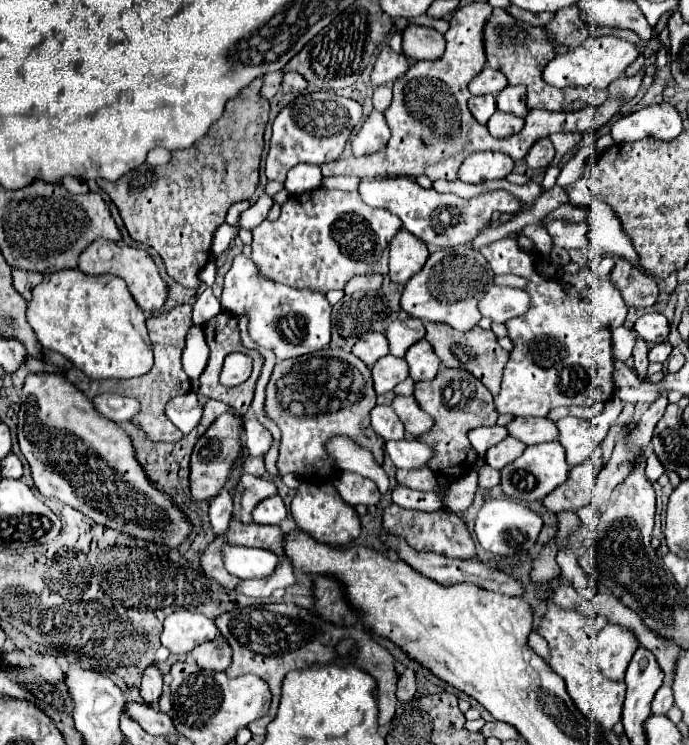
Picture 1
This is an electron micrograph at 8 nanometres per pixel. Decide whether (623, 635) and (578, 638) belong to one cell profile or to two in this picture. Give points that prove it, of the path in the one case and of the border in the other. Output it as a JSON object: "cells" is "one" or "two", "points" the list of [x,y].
{"cells":"two","points":[[596,638],[598,636],[598,633],[609,622]]}

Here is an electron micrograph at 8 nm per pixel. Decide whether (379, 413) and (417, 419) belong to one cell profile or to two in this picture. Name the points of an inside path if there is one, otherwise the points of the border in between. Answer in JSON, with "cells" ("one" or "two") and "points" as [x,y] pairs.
{"cells":"two","points":[[391,405],[392,409],[394,409],[394,411],[396,412],[396,415],[398,415],[398,417],[402,420],[408,437]]}

